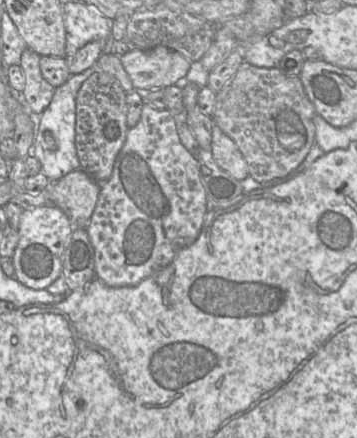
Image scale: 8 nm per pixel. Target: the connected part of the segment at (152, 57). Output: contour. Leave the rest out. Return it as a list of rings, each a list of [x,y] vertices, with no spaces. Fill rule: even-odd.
[[[165,46],[129,51],[120,57],[120,62],[134,89],[141,91],[180,85],[192,63]]]

